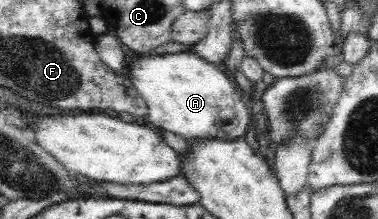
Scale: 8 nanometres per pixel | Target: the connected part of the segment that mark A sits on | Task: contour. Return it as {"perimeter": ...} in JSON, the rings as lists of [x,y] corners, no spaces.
{"perimeter":[[[152,52],[139,55],[138,60],[130,60],[127,65],[127,82],[146,105],[146,115],[141,121],[148,121],[154,129],[162,128],[186,141],[194,138],[219,138],[219,140],[236,140],[245,136],[251,122],[251,112],[242,92],[232,77],[222,68],[194,52]]]}

